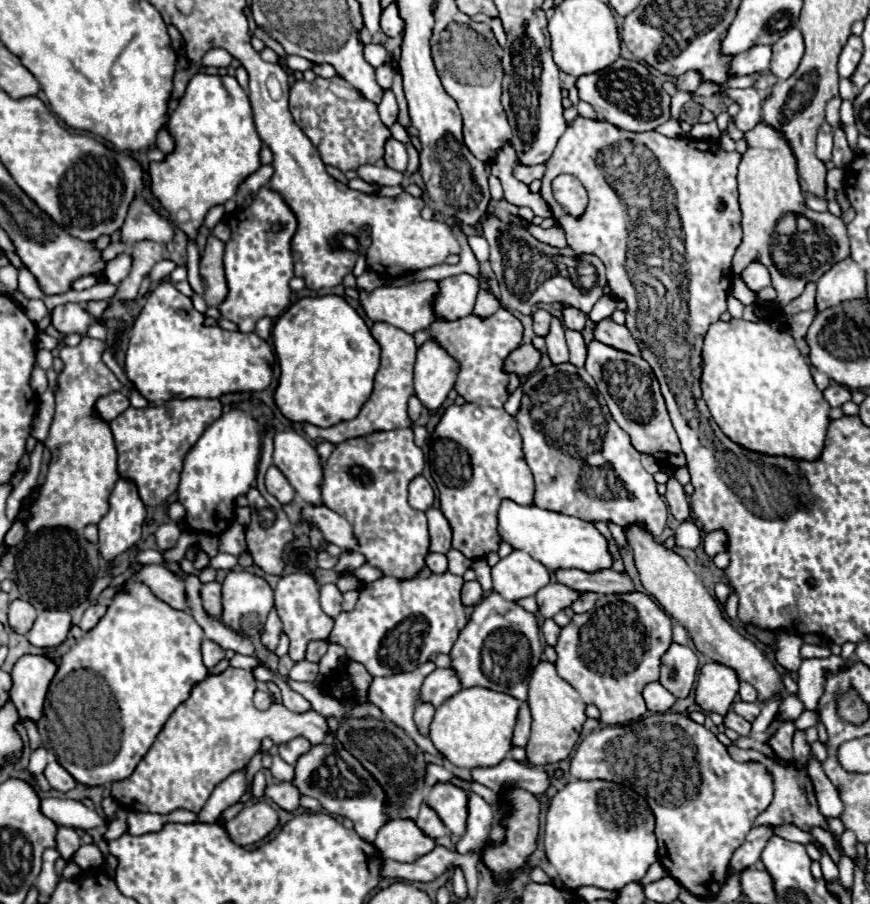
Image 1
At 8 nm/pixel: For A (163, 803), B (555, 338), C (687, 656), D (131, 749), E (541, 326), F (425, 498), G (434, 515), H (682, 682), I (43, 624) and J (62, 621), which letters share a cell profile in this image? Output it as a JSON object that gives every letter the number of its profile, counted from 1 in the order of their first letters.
{"A":1,"B":2,"C":3,"D":4,"E":5,"F":6,"G":7,"H":3,"I":8,"J":8}

